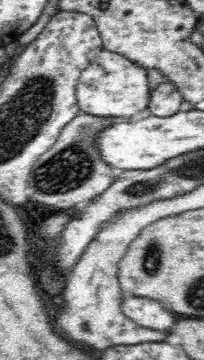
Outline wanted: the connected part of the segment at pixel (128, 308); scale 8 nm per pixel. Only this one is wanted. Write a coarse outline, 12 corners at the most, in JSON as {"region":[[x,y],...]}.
{"region":[[123,295],[121,308],[138,325],[172,331],[179,318],[158,301]]}

